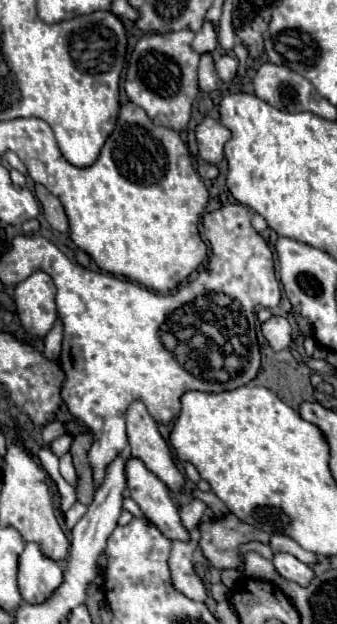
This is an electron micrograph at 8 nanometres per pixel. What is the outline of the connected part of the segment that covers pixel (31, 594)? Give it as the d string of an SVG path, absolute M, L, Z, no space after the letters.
M26 542L18 558L18 588L28 604L44 602L62 584L62 568L40 552L36 542Z

